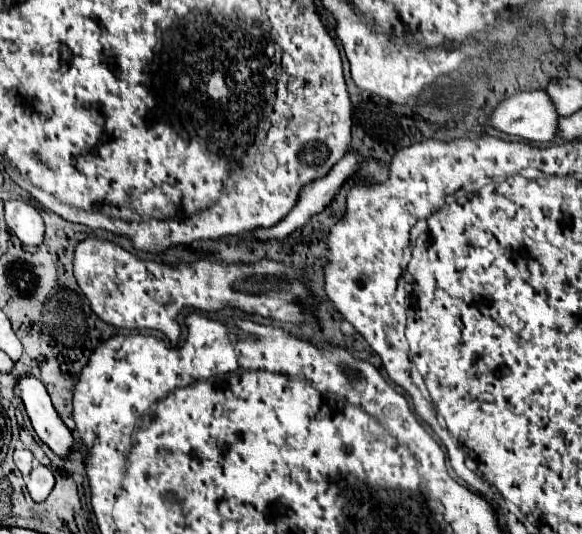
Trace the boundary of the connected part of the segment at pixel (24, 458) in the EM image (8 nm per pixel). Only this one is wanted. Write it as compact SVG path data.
M16 450L14 460L16 460L16 464L20 466L20 470L24 470L24 472L30 472L30 470L32 470L34 458L32 458L32 454L30 454L28 450Z

